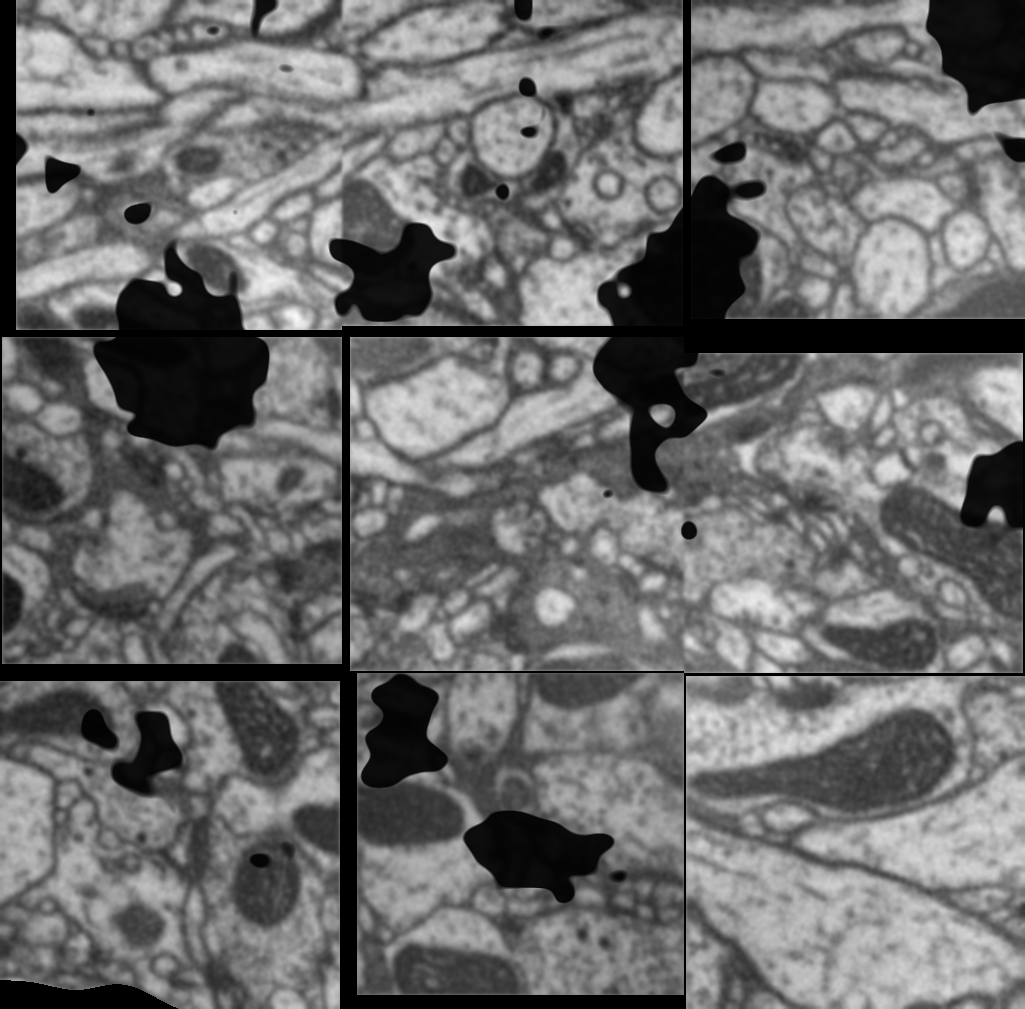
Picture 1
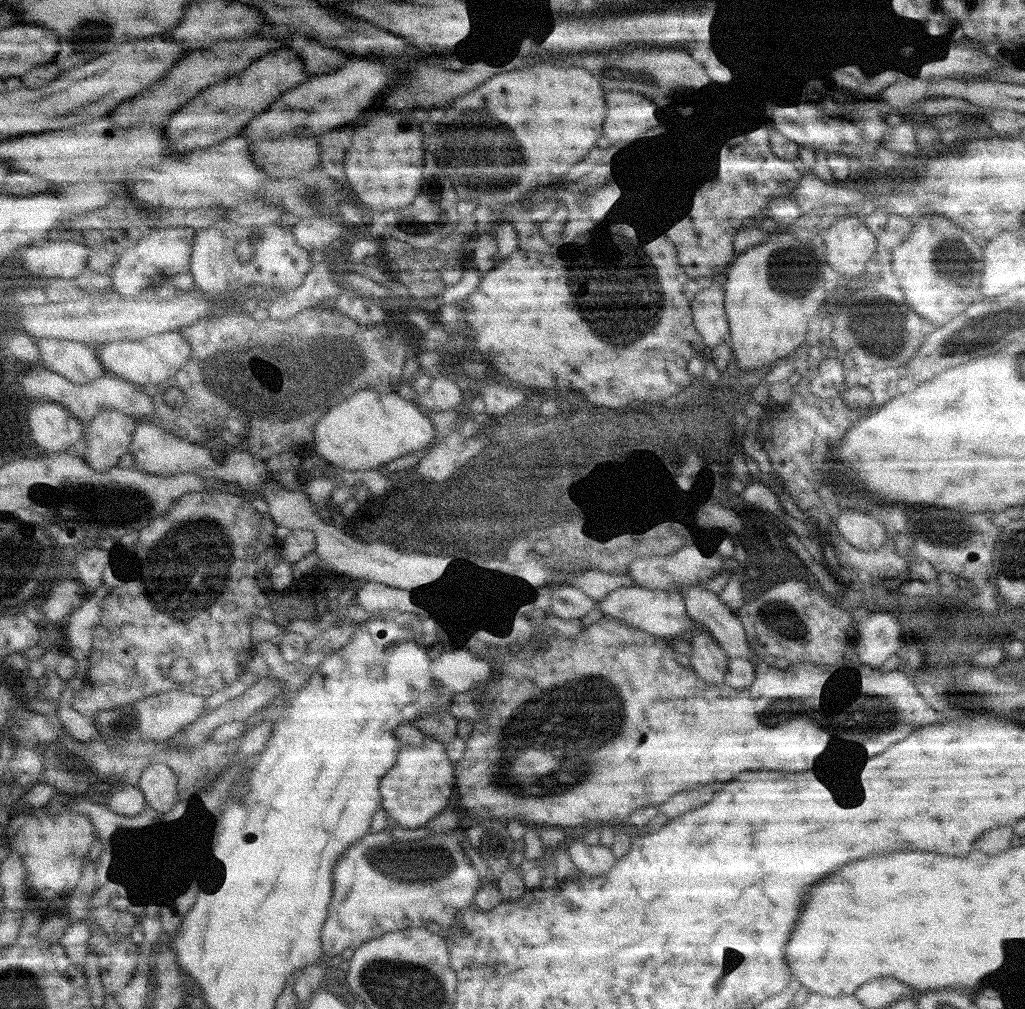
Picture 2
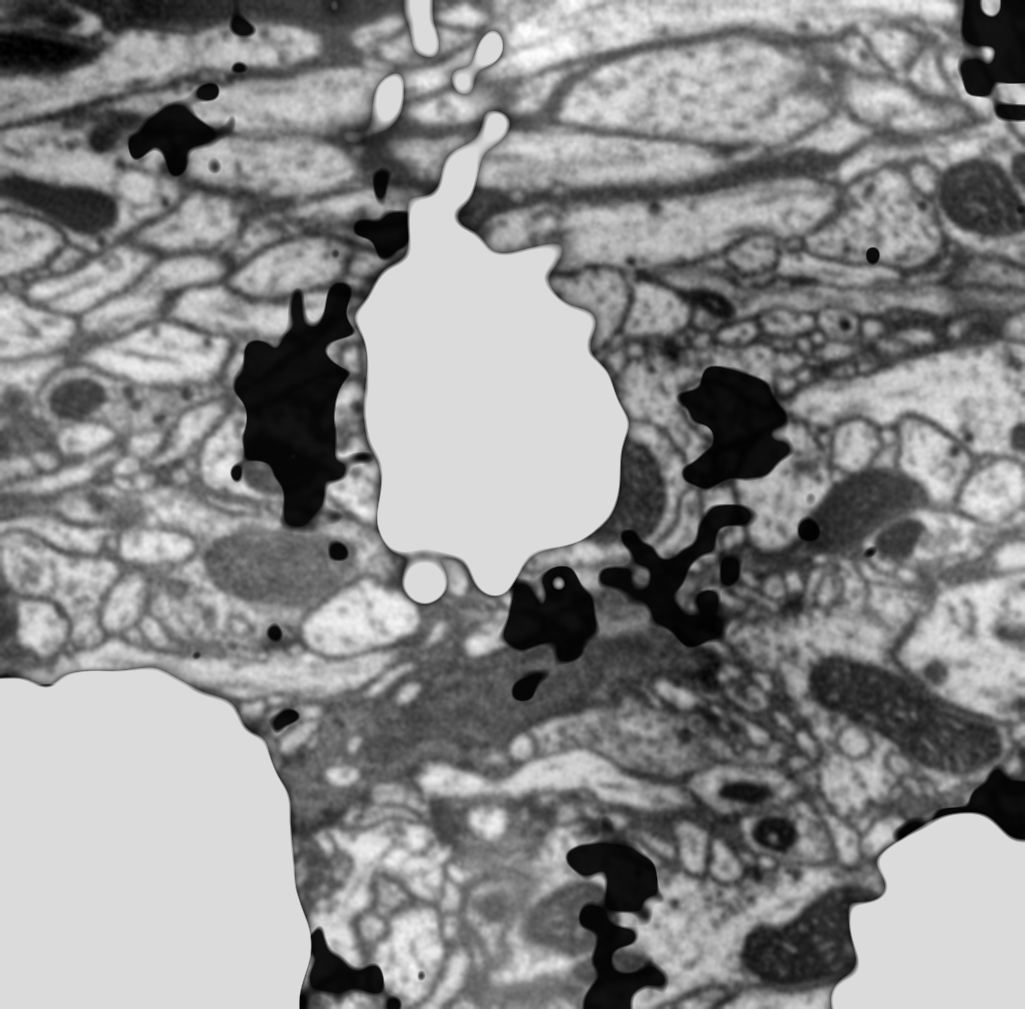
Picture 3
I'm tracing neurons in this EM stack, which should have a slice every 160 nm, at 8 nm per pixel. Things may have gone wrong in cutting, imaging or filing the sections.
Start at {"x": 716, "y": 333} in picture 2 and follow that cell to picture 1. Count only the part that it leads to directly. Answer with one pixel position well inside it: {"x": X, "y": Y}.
{"x": 816, "y": 292}

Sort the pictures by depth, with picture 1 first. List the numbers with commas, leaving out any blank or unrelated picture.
1, 3, 2

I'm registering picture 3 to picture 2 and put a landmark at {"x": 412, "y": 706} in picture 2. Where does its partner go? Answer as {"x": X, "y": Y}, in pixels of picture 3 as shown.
{"x": 399, "y": 902}

